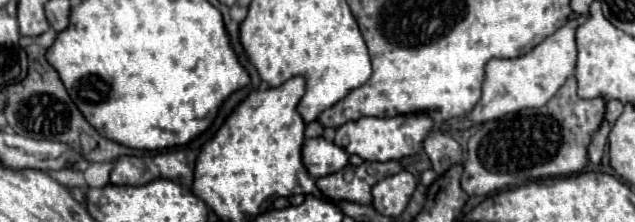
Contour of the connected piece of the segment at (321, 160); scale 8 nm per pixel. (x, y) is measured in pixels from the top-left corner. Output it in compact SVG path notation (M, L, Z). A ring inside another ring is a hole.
M322 137L306 139L304 149L302 149L302 159L304 159L308 173L316 179L322 175L330 175L334 171L340 171L342 167L346 167L350 163L348 161L350 155L342 147L328 143Z

